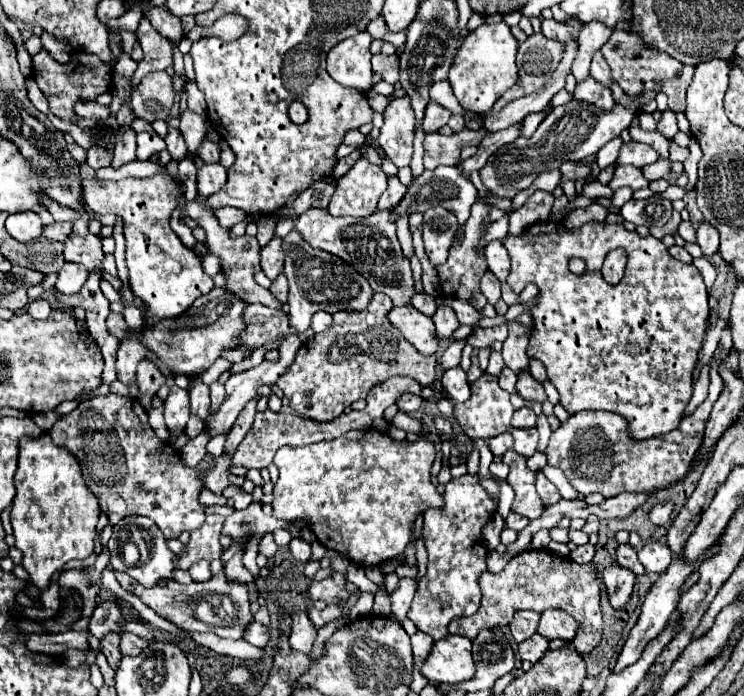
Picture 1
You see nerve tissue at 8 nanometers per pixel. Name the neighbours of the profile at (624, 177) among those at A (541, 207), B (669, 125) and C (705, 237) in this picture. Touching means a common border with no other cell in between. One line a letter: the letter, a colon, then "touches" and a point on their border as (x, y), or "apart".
A: apart
B: apart
C: apart

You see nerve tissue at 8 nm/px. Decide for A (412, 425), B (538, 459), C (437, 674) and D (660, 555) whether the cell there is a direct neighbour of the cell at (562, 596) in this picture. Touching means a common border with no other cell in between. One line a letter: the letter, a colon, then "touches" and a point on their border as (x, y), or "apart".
A: apart
B: apart
C: touches (461, 635)
D: apart

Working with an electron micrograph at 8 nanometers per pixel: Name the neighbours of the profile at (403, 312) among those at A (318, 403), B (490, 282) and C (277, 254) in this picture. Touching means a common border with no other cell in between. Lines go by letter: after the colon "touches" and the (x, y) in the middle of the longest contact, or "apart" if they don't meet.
A: touches (403, 335)
B: apart
C: apart

